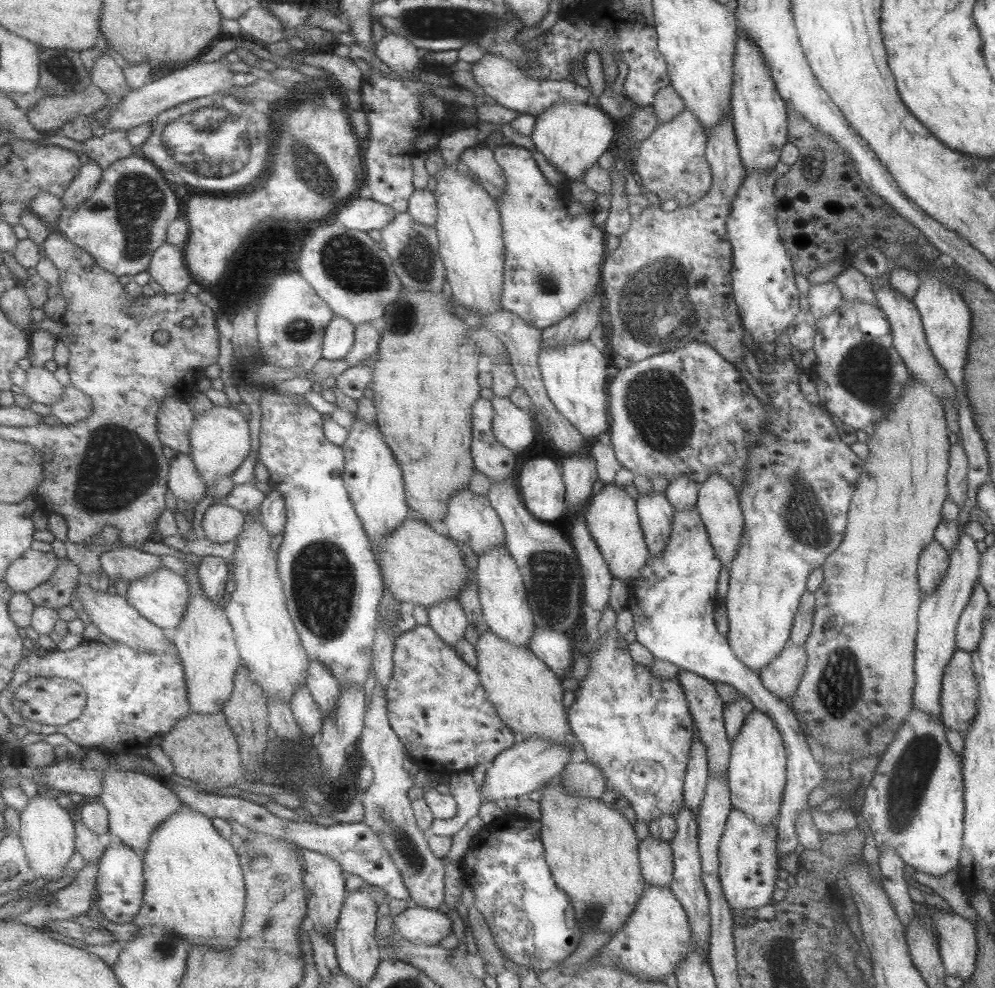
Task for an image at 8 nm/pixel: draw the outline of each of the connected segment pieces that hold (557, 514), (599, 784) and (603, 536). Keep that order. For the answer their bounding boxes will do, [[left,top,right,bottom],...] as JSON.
[[520,458,569,524],[559,762,607,799],[585,484,649,586]]

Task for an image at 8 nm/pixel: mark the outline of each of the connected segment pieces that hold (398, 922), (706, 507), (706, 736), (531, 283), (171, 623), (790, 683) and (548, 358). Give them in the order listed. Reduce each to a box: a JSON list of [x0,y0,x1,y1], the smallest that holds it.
[[393,905,454,946],[695,474,744,568],[677,669,731,776],[495,144,606,328],[127,566,193,633],[760,639,806,699],[541,339,611,444]]

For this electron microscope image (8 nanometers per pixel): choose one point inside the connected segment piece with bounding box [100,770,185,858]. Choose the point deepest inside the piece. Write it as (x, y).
(139, 804)

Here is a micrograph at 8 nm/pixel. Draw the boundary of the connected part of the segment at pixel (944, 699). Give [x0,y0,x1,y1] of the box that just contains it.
[940,649,979,736]

